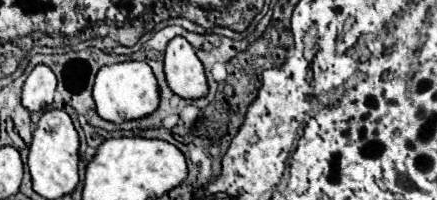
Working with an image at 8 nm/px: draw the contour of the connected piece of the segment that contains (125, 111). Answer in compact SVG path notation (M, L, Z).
M125 61L99 69L93 87L93 99L97 103L97 113L105 121L125 123L147 117L159 107L159 87L151 67L145 61Z

